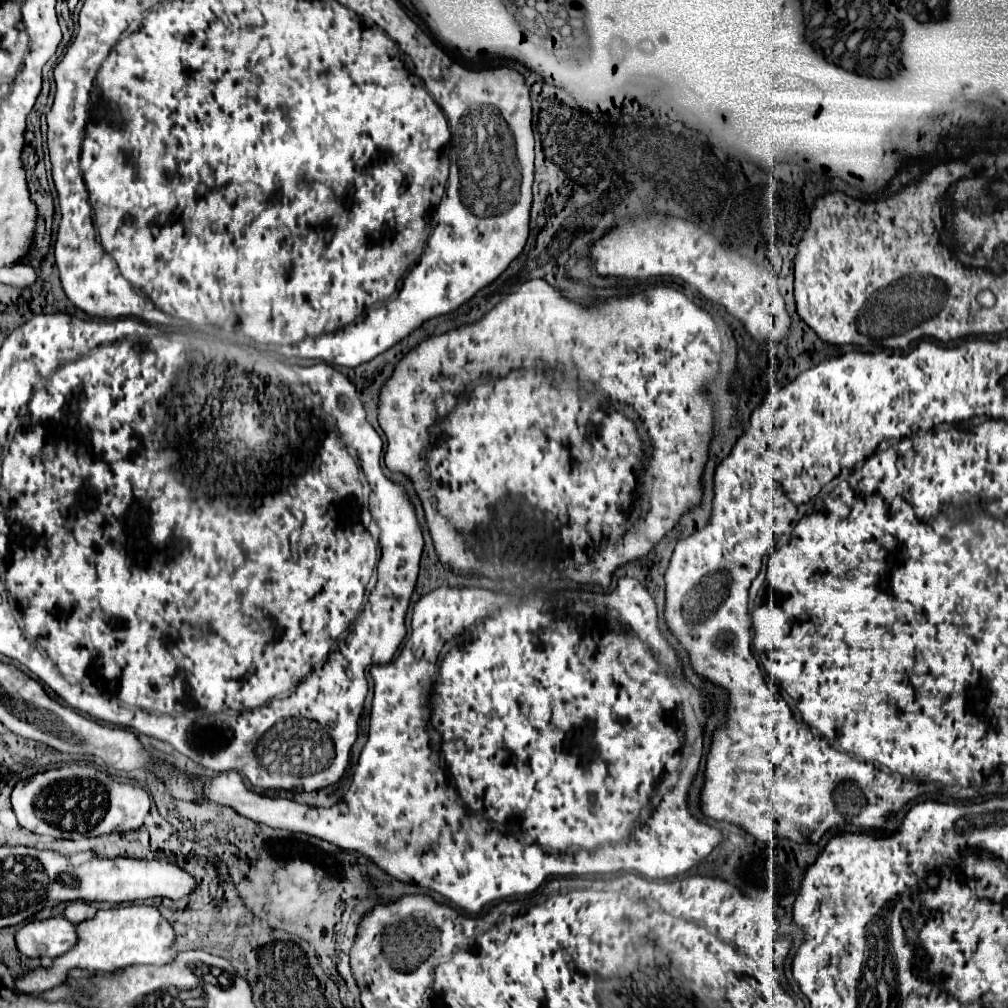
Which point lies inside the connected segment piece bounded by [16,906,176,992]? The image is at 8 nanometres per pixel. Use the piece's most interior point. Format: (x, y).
(115, 938)

